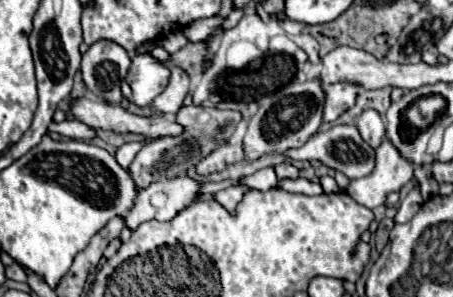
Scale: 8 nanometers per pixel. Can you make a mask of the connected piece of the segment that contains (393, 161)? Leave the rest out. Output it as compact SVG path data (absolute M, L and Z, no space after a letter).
M387 142L375 150L375 168L369 176L351 180L347 194L367 208L377 208L385 204L391 192L399 192L413 178L413 166Z

